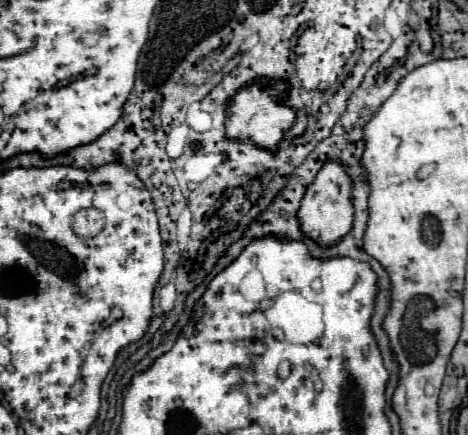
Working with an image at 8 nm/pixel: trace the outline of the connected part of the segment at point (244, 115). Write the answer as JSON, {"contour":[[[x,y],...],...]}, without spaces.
{"contour":[[[270,81],[270,83],[250,83],[242,91],[238,91],[232,103],[228,105],[230,119],[226,121],[226,135],[232,139],[252,139],[258,147],[276,151],[282,133],[288,131],[296,119],[290,107],[280,105],[280,99],[284,97],[286,89],[288,89],[286,83]]]}

